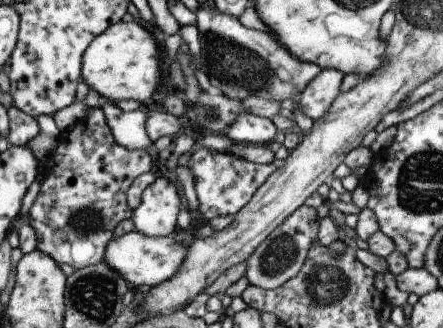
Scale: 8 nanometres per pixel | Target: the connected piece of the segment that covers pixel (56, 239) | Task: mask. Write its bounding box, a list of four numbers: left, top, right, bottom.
[27,108,152,270]

